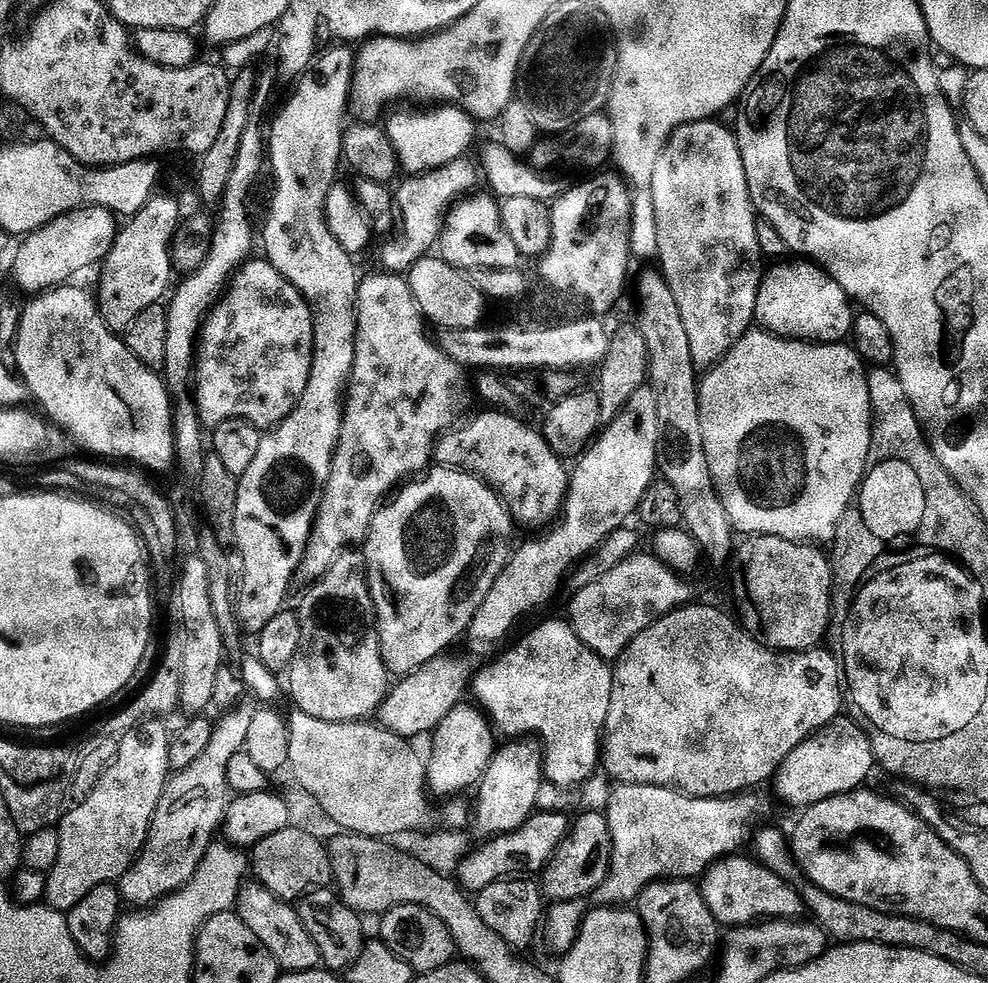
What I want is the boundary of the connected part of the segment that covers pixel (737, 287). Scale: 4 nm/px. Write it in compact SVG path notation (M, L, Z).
M713 118L683 124L668 139L658 166L654 166L658 268L670 290L674 290L674 302L678 302L686 335L690 337L690 354L700 370L714 367L753 327L759 286L766 273L756 233L758 213L746 182L746 166L742 166L735 131L720 122Z

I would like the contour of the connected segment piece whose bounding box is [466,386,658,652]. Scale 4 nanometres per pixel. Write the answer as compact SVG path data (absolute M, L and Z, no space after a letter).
M645 386L626 402L626 406L609 424L603 425L594 443L583 456L575 461L568 481L568 494L564 498L564 507L558 523L547 533L545 540L528 540L520 549L513 551L508 557L508 564L498 574L494 586L490 586L490 594L486 594L486 602L478 610L472 625L466 633L466 641L478 652L488 651L494 644L500 644L531 612L544 608L556 596L560 583L580 561L592 555L610 534L625 527L628 520L637 515L640 503L652 481L657 479L656 447L658 446L658 402L654 398L651 386Z

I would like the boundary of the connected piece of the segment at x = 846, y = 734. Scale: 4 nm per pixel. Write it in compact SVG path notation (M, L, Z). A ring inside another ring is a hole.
M837 718L816 732L790 754L788 763L780 767L780 800L797 804L800 810L822 802L828 796L845 796L859 789L877 767L868 736L851 718Z

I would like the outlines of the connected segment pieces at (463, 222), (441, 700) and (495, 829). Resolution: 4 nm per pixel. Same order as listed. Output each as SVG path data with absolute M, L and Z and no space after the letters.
M473 194L453 204L444 219L444 229L438 245L439 259L452 268L514 268L521 263L518 246L502 226L500 204L491 195Z
M445 654L436 656L426 666L422 666L417 672L397 679L389 687L384 701L376 709L374 716L380 727L403 740L415 741L415 736L427 737L436 731L436 727L469 695L470 685L474 679L474 667L468 660L460 656Z
M512 738L500 747L497 747L494 758L490 758L490 766L486 766L486 774L482 774L480 783L475 789L476 804L474 800L474 811L470 816L470 824L480 838L491 838L494 836L505 836L524 825L532 813L537 811L540 800L540 791L546 788L546 777L544 775L544 749L540 741L535 738Z

